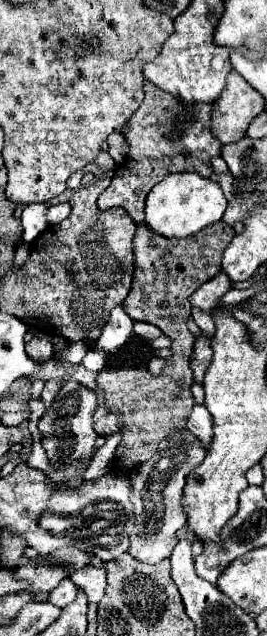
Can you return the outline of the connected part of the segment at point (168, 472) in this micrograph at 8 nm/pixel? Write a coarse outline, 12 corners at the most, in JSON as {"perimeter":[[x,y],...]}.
{"perimeter":[[174,431],[130,475],[128,553],[160,563],[186,523],[186,475],[206,457]]}

